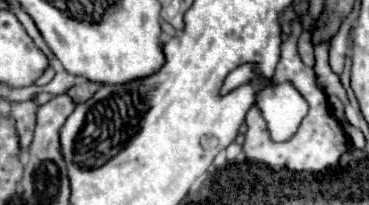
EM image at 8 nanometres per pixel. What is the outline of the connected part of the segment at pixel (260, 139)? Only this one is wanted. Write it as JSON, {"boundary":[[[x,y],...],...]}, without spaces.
{"boundary":[[[292,22],[292,36],[282,44],[282,58],[276,66],[276,74],[272,76],[272,80],[276,82],[292,82],[300,94],[308,100],[310,104],[310,112],[306,114],[306,118],[302,120],[296,136],[284,144],[276,144],[270,140],[268,130],[264,128],[264,120],[260,120],[260,110],[256,106],[250,108],[250,112],[246,114],[246,134],[244,134],[244,144],[242,144],[242,152],[246,154],[246,158],[250,160],[258,160],[264,162],[268,166],[274,168],[284,168],[290,172],[324,172],[328,168],[334,168],[340,162],[340,156],[348,150],[348,136],[342,128],[342,124],[338,122],[338,118],[330,112],[330,104],[328,104],[328,96],[326,92],[316,84],[316,74],[312,68],[304,66],[298,50],[296,50],[296,40],[300,36],[302,28],[300,22]]]}

